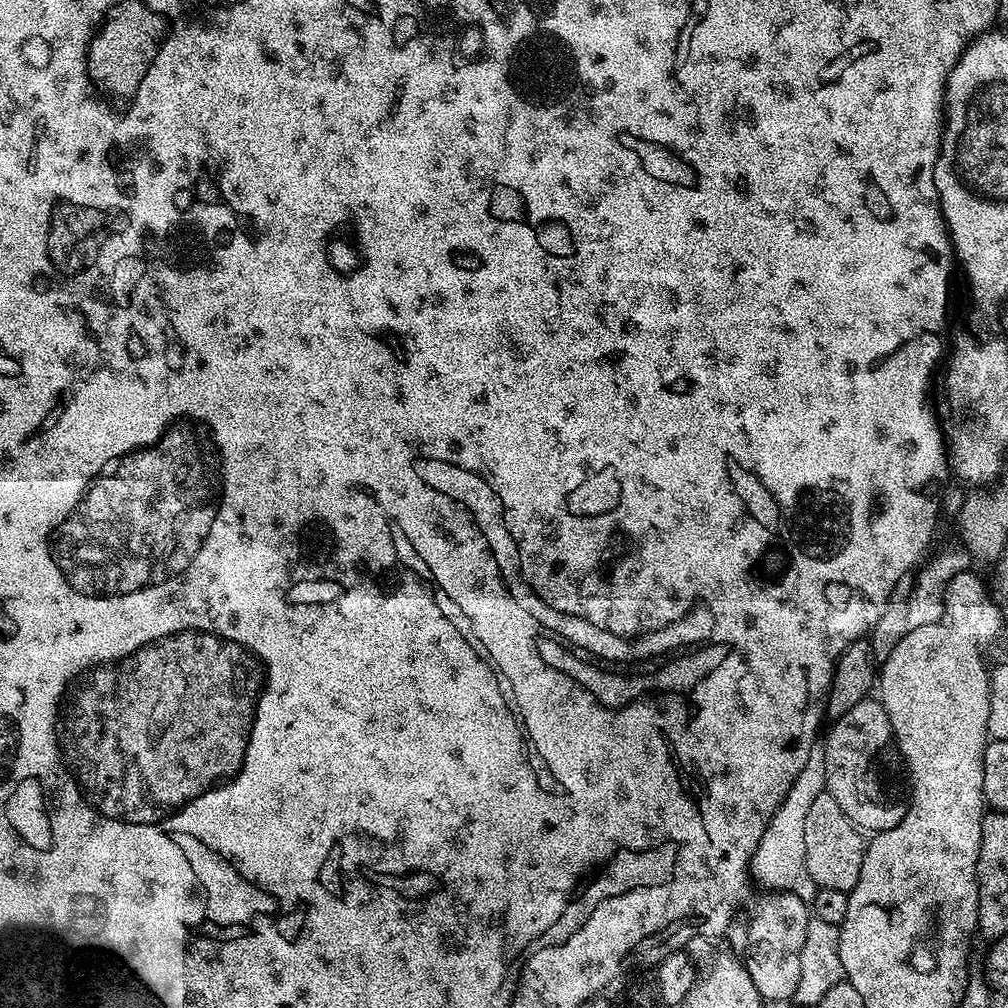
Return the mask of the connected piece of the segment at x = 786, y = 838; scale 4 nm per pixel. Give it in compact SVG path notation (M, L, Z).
M817 746L810 750L810 758L802 766L802 774L794 778L794 786L786 794L778 810L770 818L762 838L752 855L750 876L762 887L768 888L769 893L781 892L796 896L802 902L811 902L818 887L806 868L805 849L805 819L809 813L810 805L814 798L826 790L826 754L823 747Z

